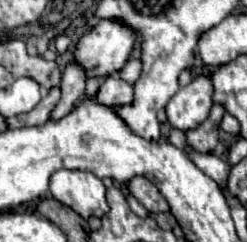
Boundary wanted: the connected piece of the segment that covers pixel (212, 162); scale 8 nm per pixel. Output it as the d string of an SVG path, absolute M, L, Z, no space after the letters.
M186 146L186 154L190 156L190 160L204 172L208 174L212 180L216 180L220 184L220 188L224 188L226 178L228 178L228 164L224 160L220 160L214 154L200 154L200 152L192 152L192 148Z

